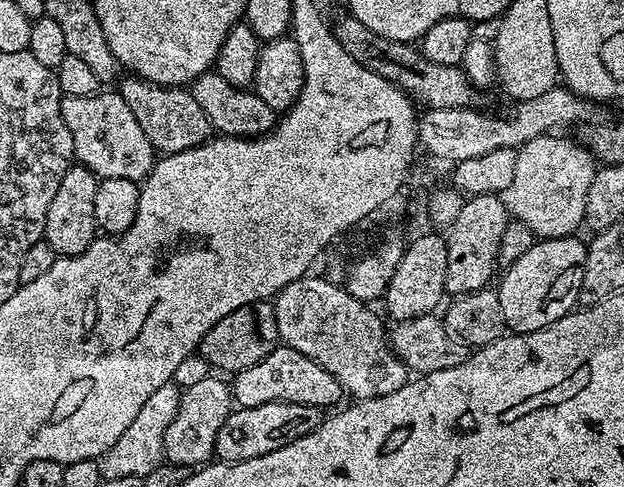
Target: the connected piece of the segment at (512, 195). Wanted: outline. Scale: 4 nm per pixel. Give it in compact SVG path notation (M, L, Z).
M554 133L536 136L521 146L516 157L516 178L504 192L507 212L517 222L528 225L538 239L562 239L565 235L574 235L577 227L583 226L586 218L584 201L588 201L588 185L592 185L596 170L596 160L586 148L573 138L557 139L556 136Z

